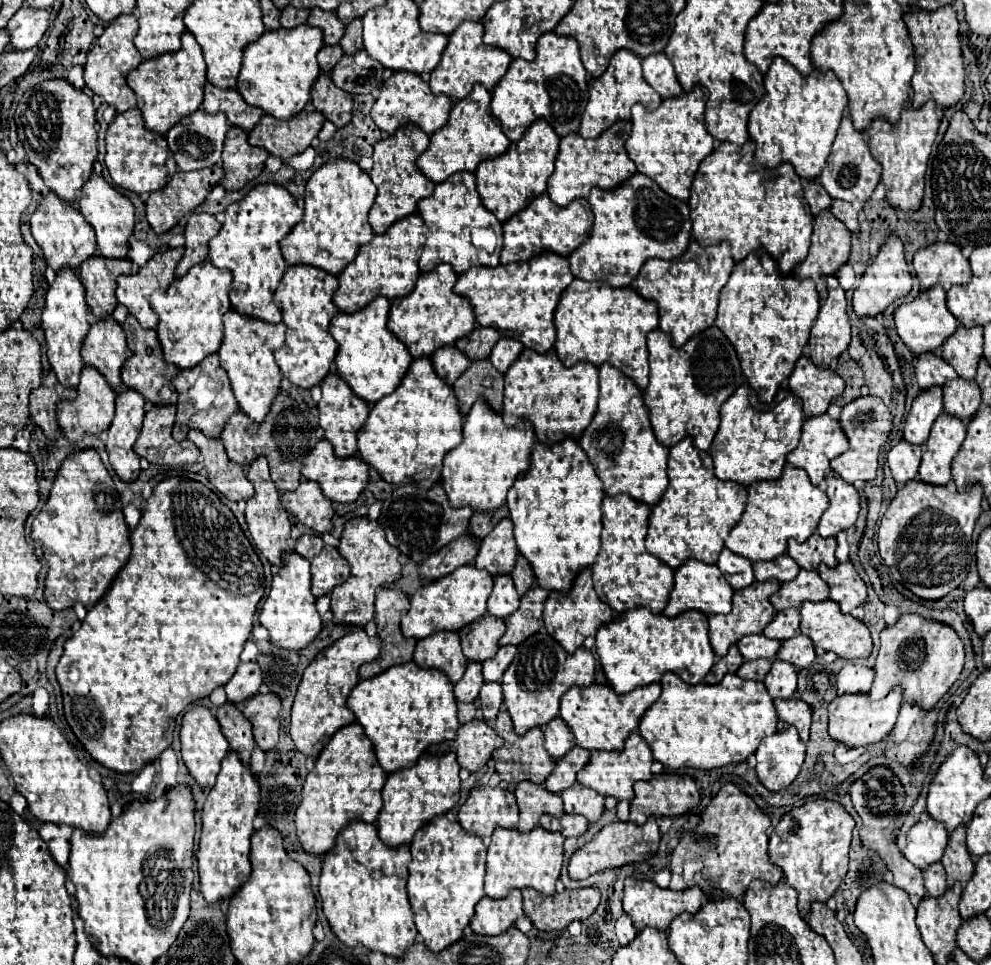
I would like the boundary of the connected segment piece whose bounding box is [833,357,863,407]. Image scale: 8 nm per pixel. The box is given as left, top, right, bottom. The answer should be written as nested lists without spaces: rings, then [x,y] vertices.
[[[839,359],[837,361],[837,369],[835,369],[835,373],[839,375],[839,377],[843,377],[843,381],[845,381],[845,391],[837,397],[837,399],[833,399],[833,403],[835,405],[839,405],[839,407],[843,407],[843,405],[847,405],[849,401],[853,401],[855,397],[859,397],[861,393],[859,393],[859,389],[861,389],[861,385],[863,385],[863,371],[861,371],[861,367],[855,363],[855,361],[851,361],[851,359]]]

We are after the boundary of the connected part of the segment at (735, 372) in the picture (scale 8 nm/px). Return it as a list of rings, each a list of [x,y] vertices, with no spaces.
[[[717,327],[689,339],[681,349],[675,349],[669,335],[655,329],[647,335],[649,349],[649,385],[643,391],[643,401],[649,409],[651,427],[661,445],[673,447],[685,437],[691,437],[699,451],[709,451],[709,445],[719,429],[719,409],[743,383],[743,373],[733,345]]]

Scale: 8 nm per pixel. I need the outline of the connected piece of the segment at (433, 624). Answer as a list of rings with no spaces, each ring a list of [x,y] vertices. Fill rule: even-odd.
[[[463,565],[451,575],[427,581],[411,597],[411,609],[401,621],[401,631],[405,637],[425,639],[437,631],[459,631],[461,627],[479,621],[487,611],[487,599],[493,589],[493,579],[487,571],[477,569],[475,565]]]

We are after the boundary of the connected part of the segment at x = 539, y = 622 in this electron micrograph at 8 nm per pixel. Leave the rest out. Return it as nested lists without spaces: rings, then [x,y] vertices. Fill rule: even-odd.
[[[531,587],[523,597],[521,597],[521,607],[505,619],[507,631],[501,637],[501,645],[521,645],[529,635],[535,635],[543,627],[543,603],[547,601],[549,593],[541,587]]]

